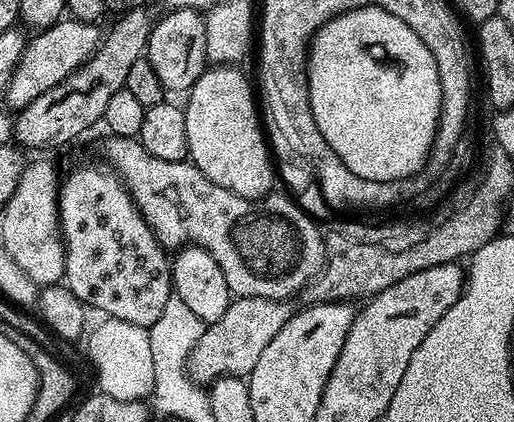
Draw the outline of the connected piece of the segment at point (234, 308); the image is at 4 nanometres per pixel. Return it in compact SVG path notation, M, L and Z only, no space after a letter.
M238 296L230 299L227 310L219 322L204 329L191 350L187 367L189 377L199 386L208 386L220 376L248 377L249 371L259 362L259 354L267 350L267 342L283 330L283 326L293 317L294 305L289 300L272 300L271 298L251 298Z

